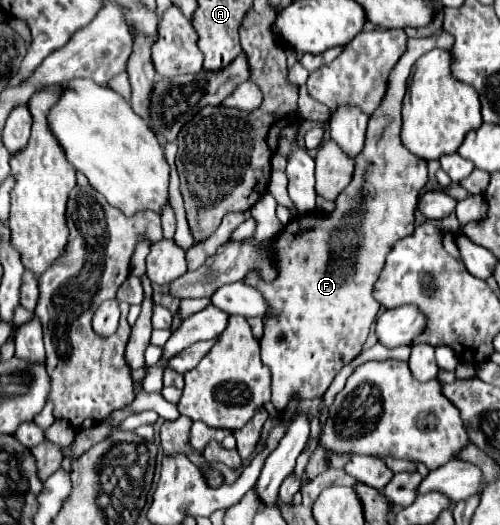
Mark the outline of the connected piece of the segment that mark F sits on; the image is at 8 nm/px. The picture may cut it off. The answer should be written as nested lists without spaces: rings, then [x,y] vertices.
[[[441,30],[439,34],[433,34],[433,36],[429,36],[429,38],[409,38],[409,40],[407,40],[407,52],[399,58],[399,62],[395,64],[393,72],[389,74],[389,88],[387,88],[387,94],[385,94],[381,106],[379,106],[379,108],[371,114],[371,118],[369,118],[367,136],[365,136],[365,148],[363,148],[361,156],[357,156],[357,160],[355,160],[353,180],[351,180],[349,186],[337,196],[337,200],[335,200],[335,210],[333,210],[333,212],[327,212],[327,214],[311,212],[309,216],[297,216],[295,222],[289,222],[289,224],[277,234],[277,238],[273,238],[273,242],[269,244],[269,260],[273,260],[273,264],[277,264],[277,280],[273,280],[271,284],[265,284],[265,282],[261,280],[261,272],[253,272],[253,276],[245,276],[245,280],[241,280],[243,284],[249,284],[251,288],[257,288],[257,290],[263,294],[263,298],[265,298],[265,302],[267,302],[267,306],[269,306],[269,314],[263,318],[261,360],[269,366],[269,370],[271,370],[271,374],[273,374],[273,398],[271,398],[271,400],[273,400],[273,404],[275,404],[277,410],[283,410],[283,408],[289,404],[289,400],[293,400],[293,396],[301,396],[303,402],[305,402],[305,400],[313,400],[313,398],[321,398],[321,396],[325,394],[325,390],[329,388],[329,384],[333,382],[333,378],[341,372],[341,368],[347,366],[353,358],[359,356],[359,352],[361,352],[361,348],[363,348],[363,344],[365,344],[365,340],[367,340],[367,336],[369,336],[371,324],[373,324],[373,320],[375,320],[375,316],[377,316],[377,312],[379,312],[379,306],[381,306],[381,304],[373,298],[373,284],[377,282],[377,278],[379,278],[379,274],[381,274],[381,270],[383,270],[385,258],[387,258],[387,254],[391,252],[393,244],[395,244],[397,240],[401,240],[401,238],[405,238],[405,236],[409,236],[409,234],[413,232],[417,198],[419,198],[419,194],[421,194],[421,188],[423,188],[425,182],[427,182],[427,160],[413,156],[413,154],[401,144],[401,138],[399,138],[399,132],[401,132],[401,100],[403,100],[403,96],[405,96],[407,78],[409,78],[409,74],[411,74],[411,68],[413,68],[415,60],[417,60],[419,56],[427,54],[429,50],[437,48],[437,46],[439,46],[439,48],[445,48],[445,46],[441,46],[443,40],[449,40],[449,34],[447,34],[445,30]]]

